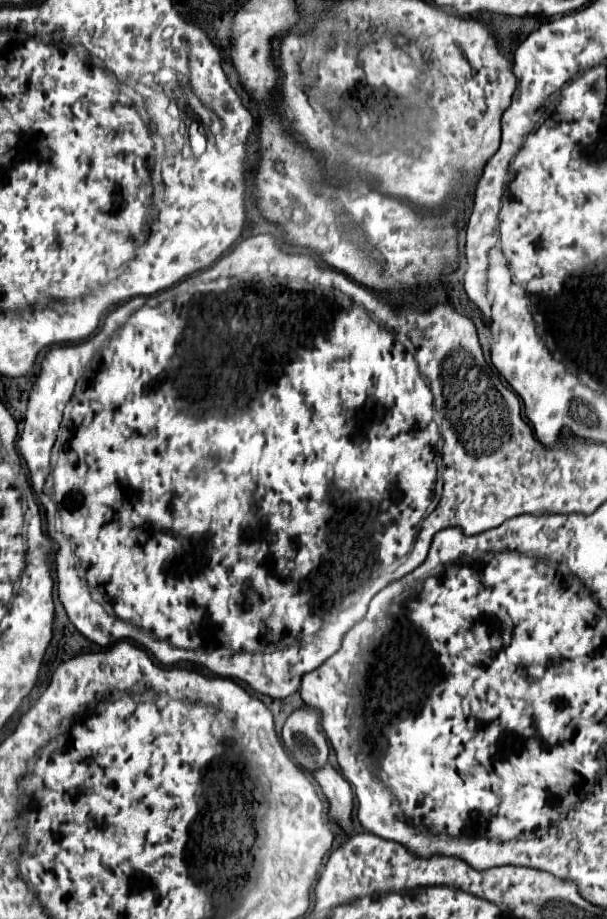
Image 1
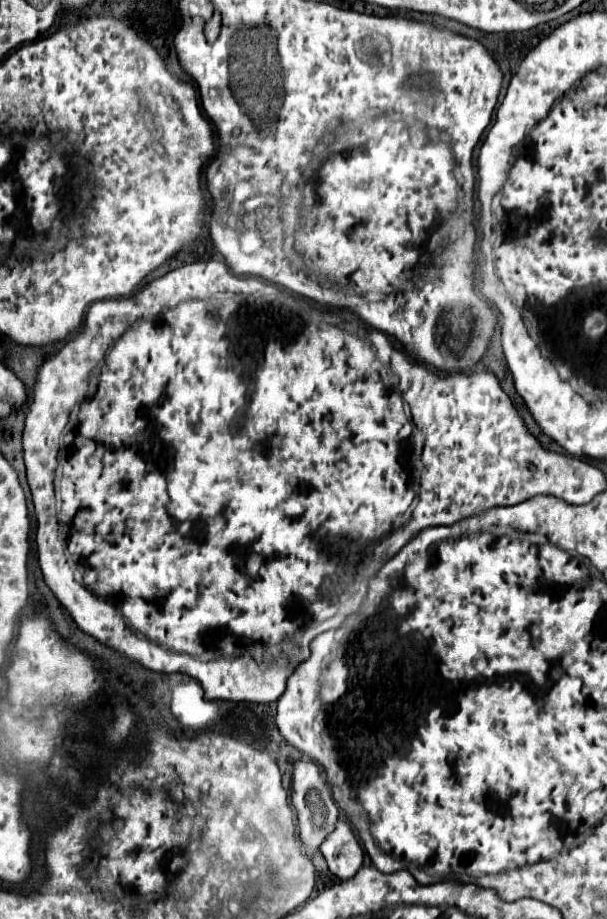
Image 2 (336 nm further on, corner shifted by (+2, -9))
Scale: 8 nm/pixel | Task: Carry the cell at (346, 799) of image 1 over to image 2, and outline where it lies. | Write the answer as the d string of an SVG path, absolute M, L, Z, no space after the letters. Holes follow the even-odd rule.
M345 819L335 823L335 831L327 835L319 849L329 865L329 871L339 879L351 879L363 865L363 849Z

